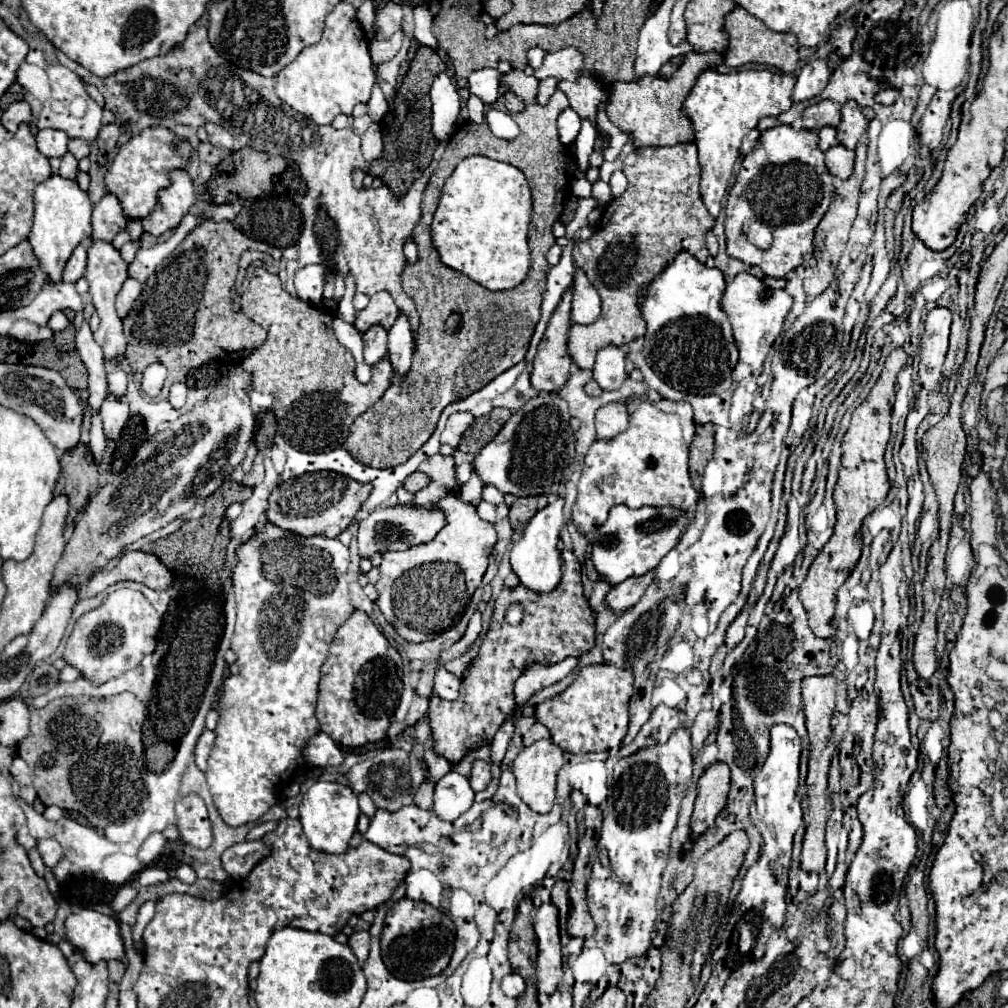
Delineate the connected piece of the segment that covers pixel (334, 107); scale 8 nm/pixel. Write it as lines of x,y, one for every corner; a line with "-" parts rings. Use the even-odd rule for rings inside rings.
339,2
325,20
323,38
303,48
301,54
275,76
275,94
307,120
329,126
335,116
351,116
355,104
367,102
375,82
377,74
369,56
369,42
357,20
357,10
347,2

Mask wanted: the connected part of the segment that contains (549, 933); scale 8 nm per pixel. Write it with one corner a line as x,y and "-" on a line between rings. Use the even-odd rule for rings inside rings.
541,904
537,908
535,920
537,934
537,990
541,994
553,994
557,984
563,978
563,962
559,926
557,926
557,908
553,904

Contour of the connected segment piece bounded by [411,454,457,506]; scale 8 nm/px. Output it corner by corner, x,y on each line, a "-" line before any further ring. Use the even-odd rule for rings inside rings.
435,454
435,456
423,460
419,464
419,470
425,472
431,478
431,484
425,490
415,494
415,498
411,502
413,506
427,506
429,502
435,502
441,496
457,490
457,482
455,482
455,476
453,476
455,464
453,464
451,456

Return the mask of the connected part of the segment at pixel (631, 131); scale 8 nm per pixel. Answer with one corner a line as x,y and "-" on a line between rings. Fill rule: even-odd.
689,52
685,56
683,66
671,76
671,78
659,78
659,76
643,76
633,82
613,82
607,86
607,102
605,112
607,118
627,136
633,138
635,148
643,146
675,146
681,142
693,142
693,126
689,118
683,114
683,102
695,84
697,76
723,62
721,54
699,54

